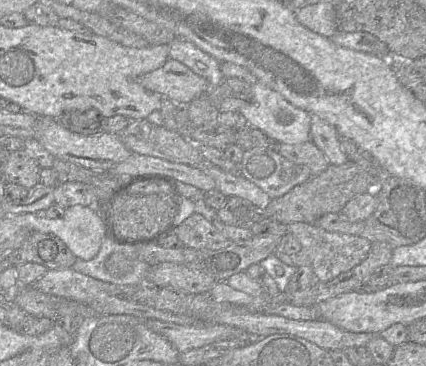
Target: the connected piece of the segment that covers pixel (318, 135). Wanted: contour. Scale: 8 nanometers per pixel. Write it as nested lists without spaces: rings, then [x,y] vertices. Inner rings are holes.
[[[311,115],[310,141],[326,156],[330,165],[339,166],[348,161],[336,129],[315,115]]]

